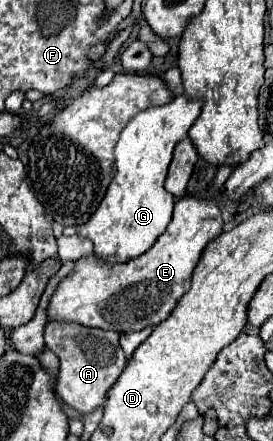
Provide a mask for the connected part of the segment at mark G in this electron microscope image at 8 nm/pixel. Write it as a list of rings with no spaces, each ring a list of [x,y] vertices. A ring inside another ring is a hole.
[[[184,93],[168,105],[140,111],[120,133],[116,145],[116,175],[96,213],[78,229],[80,237],[94,243],[94,255],[104,263],[126,263],[146,253],[172,219],[174,197],[164,189],[168,165],[176,143],[188,137],[188,131],[200,115],[200,103],[188,101]]]

